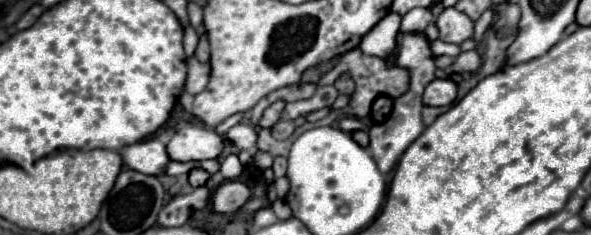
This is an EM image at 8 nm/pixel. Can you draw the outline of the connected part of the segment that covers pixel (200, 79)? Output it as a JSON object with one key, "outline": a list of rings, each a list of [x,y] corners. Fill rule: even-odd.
{"outline":[[[189,58],[189,72],[187,72],[187,82],[185,82],[185,92],[189,94],[199,94],[205,90],[211,74],[211,64],[201,64],[197,58]]]}

